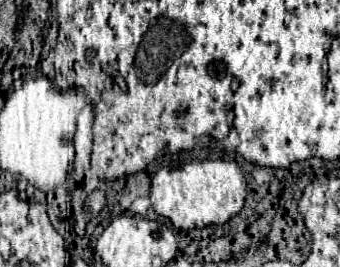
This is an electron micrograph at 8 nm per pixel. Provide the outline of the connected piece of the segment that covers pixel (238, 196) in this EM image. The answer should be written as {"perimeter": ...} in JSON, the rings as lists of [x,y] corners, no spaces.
{"perimeter":[[[193,160],[179,170],[161,168],[151,180],[151,202],[159,216],[165,216],[179,230],[193,230],[211,224],[225,224],[245,204],[245,178],[237,162]]]}

